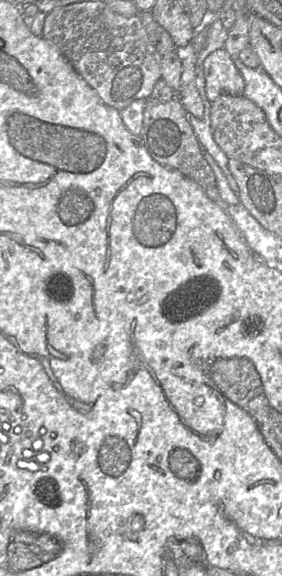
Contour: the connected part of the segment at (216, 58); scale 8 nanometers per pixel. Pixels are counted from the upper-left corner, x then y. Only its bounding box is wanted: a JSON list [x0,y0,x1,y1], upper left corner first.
[203,47,244,103]

